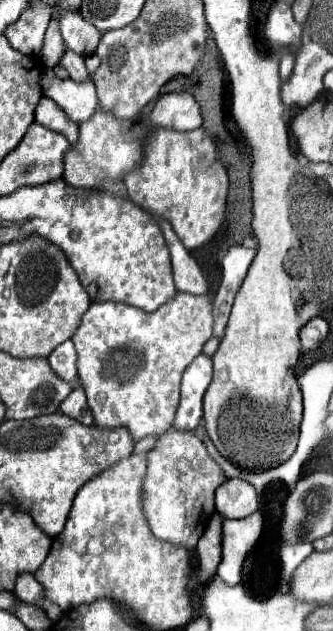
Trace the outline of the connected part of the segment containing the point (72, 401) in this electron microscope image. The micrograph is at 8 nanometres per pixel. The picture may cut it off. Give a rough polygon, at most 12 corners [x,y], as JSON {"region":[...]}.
{"region":[[77,386],[59,410],[85,426],[93,424],[87,396]]}

